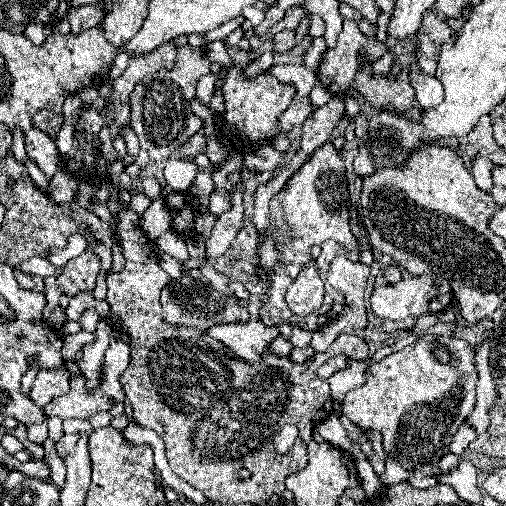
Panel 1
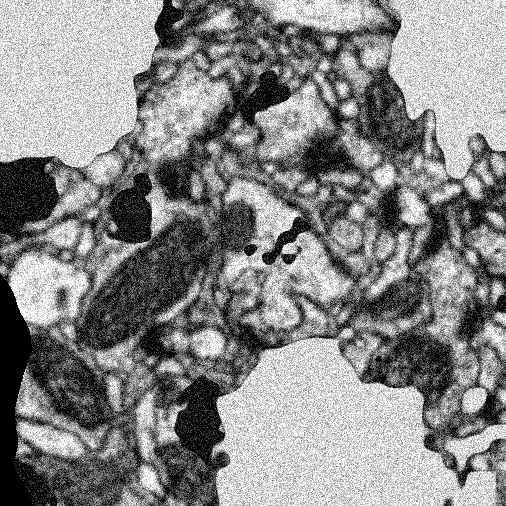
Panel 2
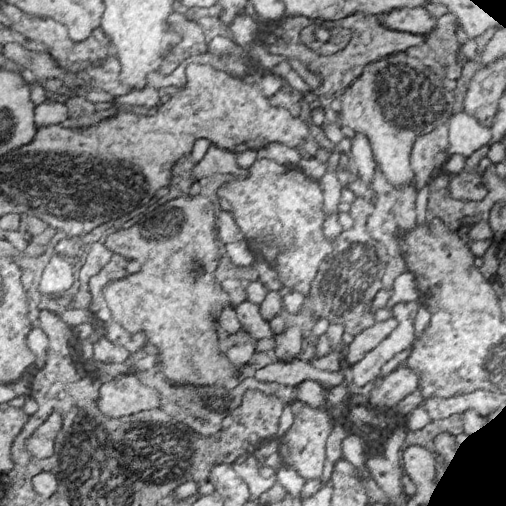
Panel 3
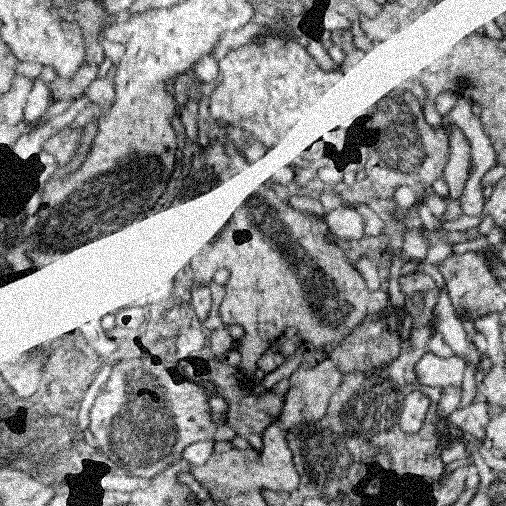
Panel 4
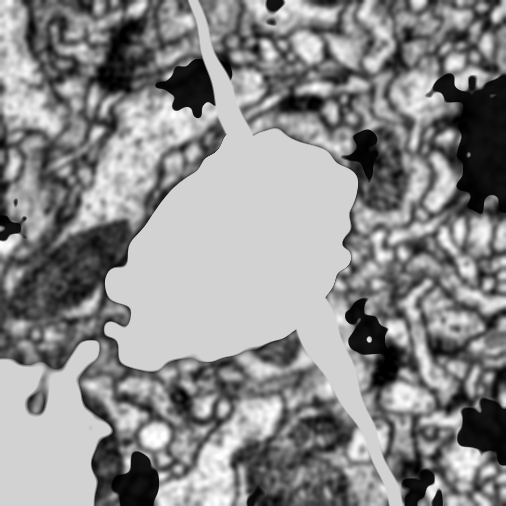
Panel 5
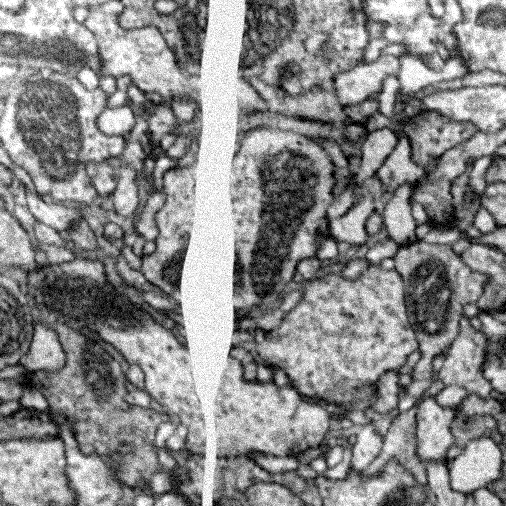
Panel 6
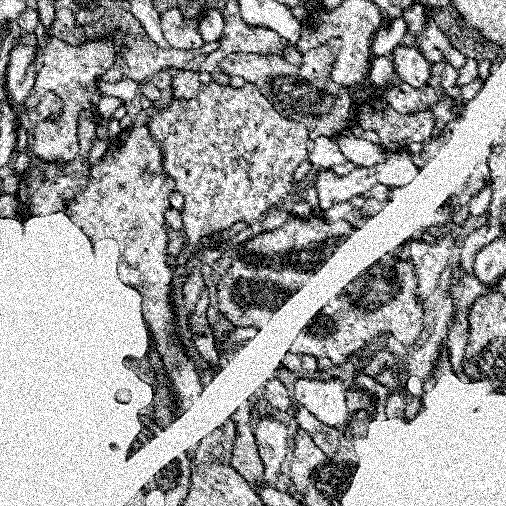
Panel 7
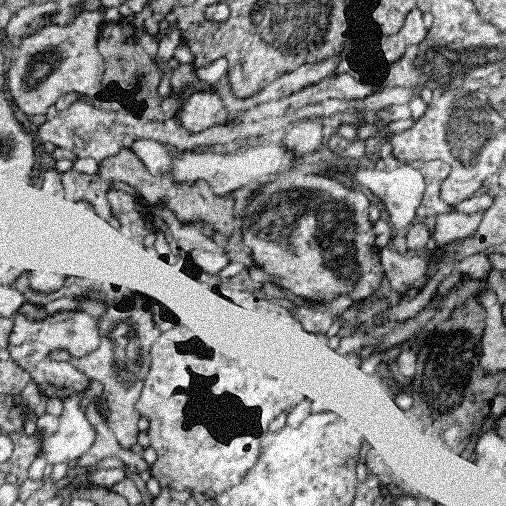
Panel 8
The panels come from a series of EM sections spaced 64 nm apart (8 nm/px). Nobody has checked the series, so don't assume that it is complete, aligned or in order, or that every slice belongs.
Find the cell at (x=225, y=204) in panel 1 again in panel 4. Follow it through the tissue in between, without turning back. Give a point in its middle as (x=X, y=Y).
(x=346, y=223)

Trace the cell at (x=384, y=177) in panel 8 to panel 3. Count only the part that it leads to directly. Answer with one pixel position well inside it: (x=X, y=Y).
(x=58, y=277)

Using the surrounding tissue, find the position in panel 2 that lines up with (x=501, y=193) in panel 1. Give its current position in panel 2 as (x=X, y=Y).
(x=72, y=253)

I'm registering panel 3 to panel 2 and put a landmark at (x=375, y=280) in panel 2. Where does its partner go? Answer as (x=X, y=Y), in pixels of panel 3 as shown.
(x=208, y=363)

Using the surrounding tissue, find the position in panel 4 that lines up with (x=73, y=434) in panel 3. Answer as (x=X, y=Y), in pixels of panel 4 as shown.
(x=302, y=450)

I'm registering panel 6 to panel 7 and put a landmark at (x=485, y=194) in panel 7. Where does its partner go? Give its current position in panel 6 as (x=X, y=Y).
(x=415, y=114)

